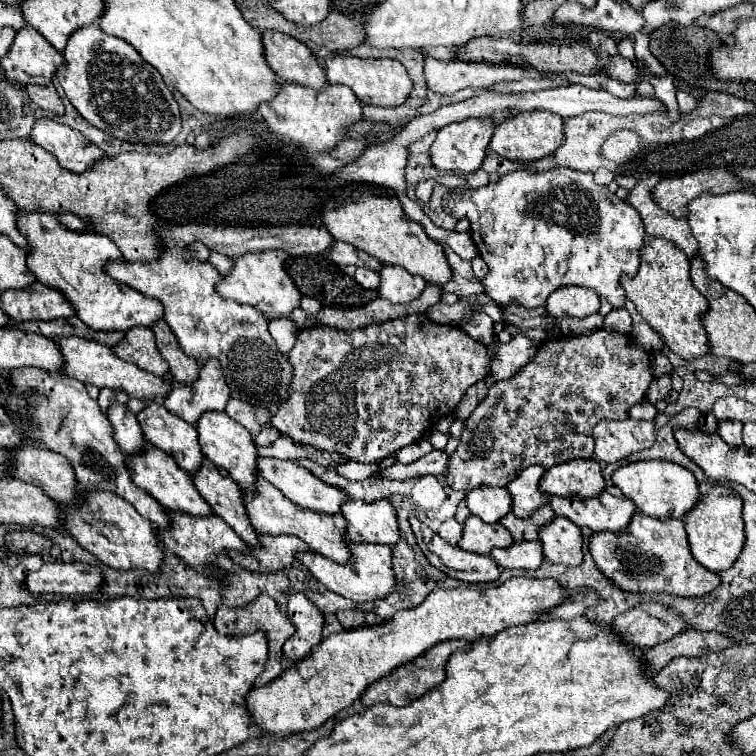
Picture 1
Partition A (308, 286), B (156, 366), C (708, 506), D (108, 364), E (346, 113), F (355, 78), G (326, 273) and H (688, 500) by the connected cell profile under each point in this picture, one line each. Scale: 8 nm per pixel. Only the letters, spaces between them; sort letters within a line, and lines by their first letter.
A G
B
C
D
E
F
H

